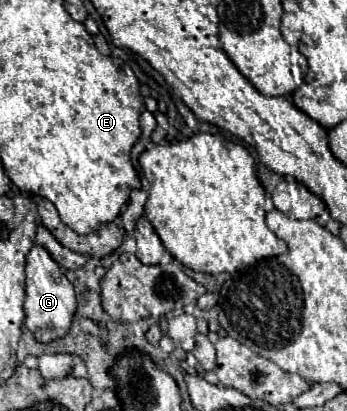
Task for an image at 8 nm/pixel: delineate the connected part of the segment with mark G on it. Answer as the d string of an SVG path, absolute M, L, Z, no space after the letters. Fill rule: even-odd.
M34 246L26 256L26 300L24 300L24 326L40 342L50 342L66 334L76 310L74 286L60 272L52 256L42 248Z

